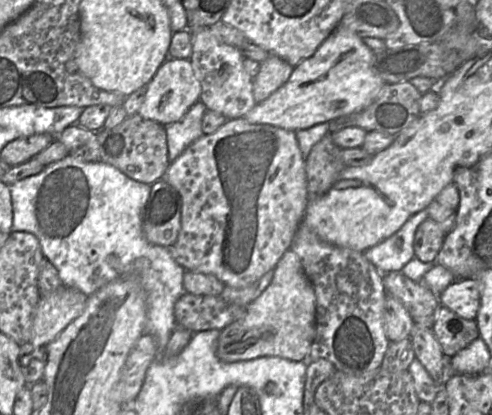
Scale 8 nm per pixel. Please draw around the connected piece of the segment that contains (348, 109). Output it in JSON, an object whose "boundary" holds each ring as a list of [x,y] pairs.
{"boundary":[[[338,24],[311,57],[293,67],[294,70],[287,82],[267,99],[256,103],[243,119],[251,124],[267,124],[297,131],[358,112],[372,103],[385,84],[374,70],[374,55],[374,51],[363,42],[362,38]]]}

